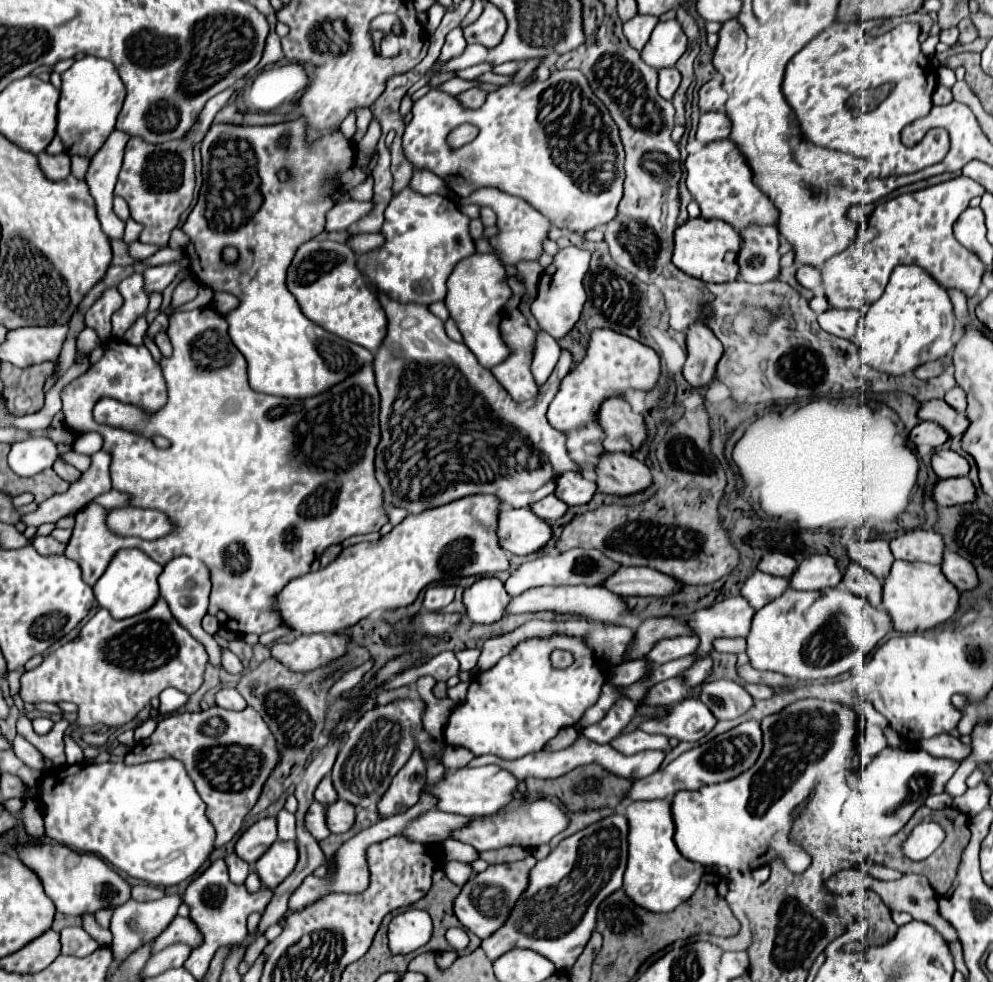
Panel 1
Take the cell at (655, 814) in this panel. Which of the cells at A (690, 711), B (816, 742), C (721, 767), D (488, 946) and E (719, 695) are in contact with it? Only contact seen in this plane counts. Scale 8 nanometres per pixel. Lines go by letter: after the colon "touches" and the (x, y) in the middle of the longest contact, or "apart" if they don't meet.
A: apart
B: touches (675, 842)
C: touches (648, 799)
D: touches (628, 848)
E: apart

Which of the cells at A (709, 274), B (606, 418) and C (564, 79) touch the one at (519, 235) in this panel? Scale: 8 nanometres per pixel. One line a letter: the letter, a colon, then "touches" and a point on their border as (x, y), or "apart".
A: apart
B: apart
C: touches (512, 195)

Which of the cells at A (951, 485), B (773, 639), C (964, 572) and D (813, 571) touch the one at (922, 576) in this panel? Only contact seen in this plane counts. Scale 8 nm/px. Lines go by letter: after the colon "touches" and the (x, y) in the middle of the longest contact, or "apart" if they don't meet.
A: apart
B: touches (890, 617)
C: touches (948, 579)
D: apart

